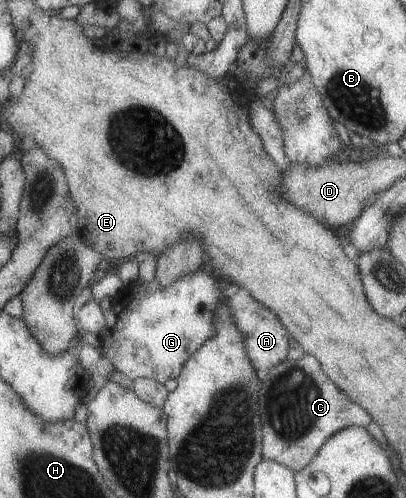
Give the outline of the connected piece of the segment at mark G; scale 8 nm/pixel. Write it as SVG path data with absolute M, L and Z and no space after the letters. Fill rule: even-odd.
M206 265L180 276L166 288L158 286L156 279L131 287L115 296L110 310L103 313L105 323L97 332L99 349L115 371L122 372L132 381L149 378L163 384L168 379L176 379L184 360L215 333L212 316L219 298L227 292L218 286Z

